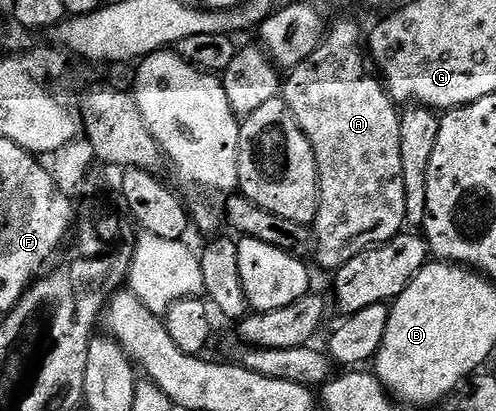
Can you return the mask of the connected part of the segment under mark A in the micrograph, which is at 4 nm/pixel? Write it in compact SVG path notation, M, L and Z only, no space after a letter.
M337 20L328 25L325 38L315 54L299 62L299 66L284 77L283 99L291 114L295 114L299 130L307 134L311 150L315 150L315 166L319 170L319 206L311 227L318 266L339 269L351 262L351 258L402 235L406 223L403 158L399 151L401 112L385 91L384 83L363 47L363 32L361 36L361 28L355 21Z

